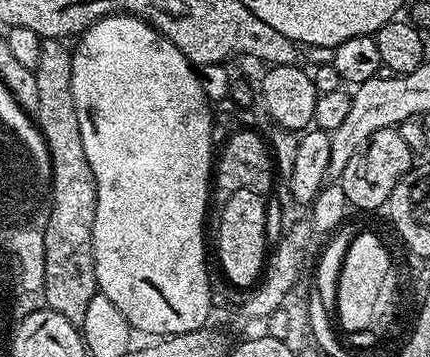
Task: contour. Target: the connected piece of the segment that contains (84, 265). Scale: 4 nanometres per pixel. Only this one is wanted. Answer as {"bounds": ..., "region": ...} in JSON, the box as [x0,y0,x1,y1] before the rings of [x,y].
{"bounds":[34,39,98,324],"region":[[[61,39],[42,40],[41,59],[38,60],[36,79],[38,80],[38,108],[34,112],[36,127],[50,152],[52,165],[52,211],[49,214],[49,239],[45,245],[45,290],[44,305],[49,310],[66,316],[66,320],[80,324],[86,316],[90,300],[98,292],[96,285],[96,265],[92,247],[92,229],[96,211],[96,181],[90,172],[90,160],[86,160],[86,148],[82,148],[82,128],[78,124],[78,112],[74,108],[72,95],[73,58],[71,49]]]}

